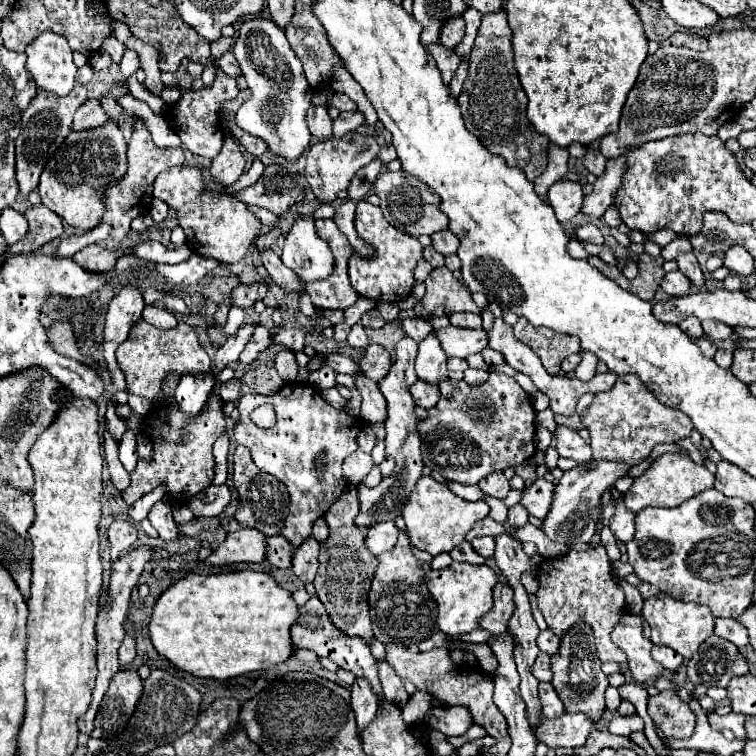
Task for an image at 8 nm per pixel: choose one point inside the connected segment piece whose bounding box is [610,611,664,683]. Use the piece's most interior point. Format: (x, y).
(627, 634)

